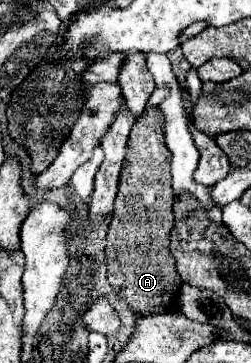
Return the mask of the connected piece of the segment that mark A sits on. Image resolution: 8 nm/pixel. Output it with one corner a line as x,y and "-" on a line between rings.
149,107
145,113
135,121
129,141
127,141
127,155
123,161
121,177
119,177
119,191
115,197
113,219
107,231
107,281
115,289
115,293
127,301
129,309
137,317
147,317
153,313
167,313
177,311
177,293
181,285
181,277
175,269
175,259
169,253
169,231
173,227
173,187
171,187
171,151
163,139
165,117
159,107

